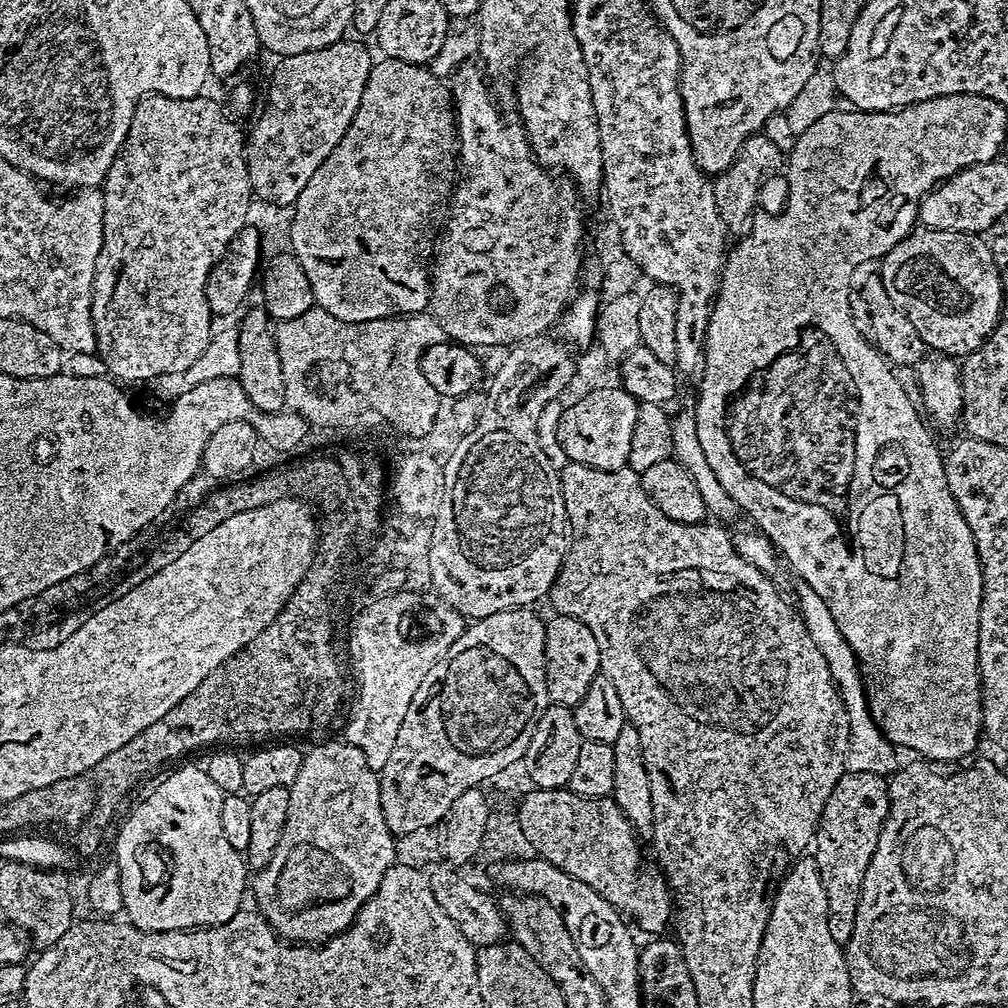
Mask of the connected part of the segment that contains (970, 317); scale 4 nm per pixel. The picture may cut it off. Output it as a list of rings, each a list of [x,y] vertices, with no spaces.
[[[917,227],[909,232],[908,237],[902,242],[898,242],[898,246],[894,246],[879,261],[878,275],[882,286],[886,286],[886,294],[890,294],[890,302],[894,302],[894,306],[901,308],[906,314],[906,318],[910,318],[910,322],[914,324],[914,330],[918,332],[922,338],[922,342],[933,353],[947,354],[952,358],[963,358],[970,352],[977,352],[983,346],[984,340],[992,334],[996,328],[996,324],[1000,320],[1001,313],[1001,283],[1002,272],[996,267],[992,252],[987,243],[979,235],[970,232],[951,232],[950,230],[934,230],[933,228]]]

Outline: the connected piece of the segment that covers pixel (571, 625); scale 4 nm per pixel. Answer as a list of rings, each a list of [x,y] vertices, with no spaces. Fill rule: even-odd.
[[[553,615],[553,620],[547,621],[544,629],[544,669],[548,679],[548,698],[554,704],[566,704],[574,706],[590,690],[592,680],[600,672],[600,651],[598,642],[590,630],[582,622],[578,622],[569,616]]]

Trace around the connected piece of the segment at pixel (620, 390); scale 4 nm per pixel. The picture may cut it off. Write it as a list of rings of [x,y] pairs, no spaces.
[[[621,386],[594,390],[561,414],[561,420],[554,427],[554,438],[560,442],[559,451],[574,464],[611,472],[627,468],[637,411],[638,401]]]

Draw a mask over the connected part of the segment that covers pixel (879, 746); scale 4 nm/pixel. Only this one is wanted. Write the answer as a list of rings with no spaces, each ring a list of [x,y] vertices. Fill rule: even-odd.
[[[797,579],[795,583],[798,615],[804,621],[810,638],[814,638],[814,646],[822,650],[822,658],[826,658],[826,666],[830,666],[830,674],[840,692],[850,722],[850,738],[844,767],[850,772],[891,777],[898,767],[896,761],[898,752],[880,733],[880,728],[870,714],[868,693],[864,691],[864,677],[860,674],[860,663],[856,660],[856,655],[850,644],[846,642],[846,638],[842,638],[842,630],[838,630],[838,622],[834,622],[834,614],[830,614],[830,606],[826,606],[826,602],[822,602],[822,598],[818,598],[818,594],[814,594],[814,590],[804,580]]]

